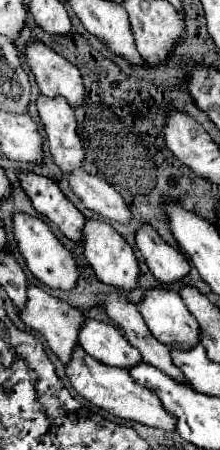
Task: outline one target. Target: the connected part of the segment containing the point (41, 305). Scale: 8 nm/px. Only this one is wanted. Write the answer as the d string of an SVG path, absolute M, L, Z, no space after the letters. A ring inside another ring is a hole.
M29 285L27 287L27 303L25 303L23 309L19 309L19 317L29 329L41 333L45 337L45 341L49 343L51 351L63 363L67 363L67 359L71 355L71 349L77 345L77 331L79 331L79 327L83 323L83 315L79 313L79 309L71 307L69 303L65 303L65 301L61 301L57 297L51 297L47 291L43 291L37 285Z

